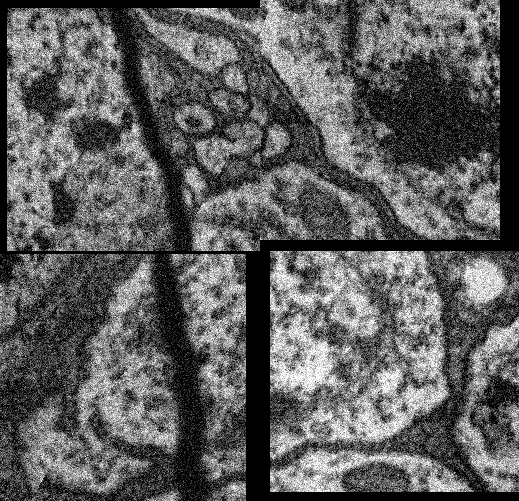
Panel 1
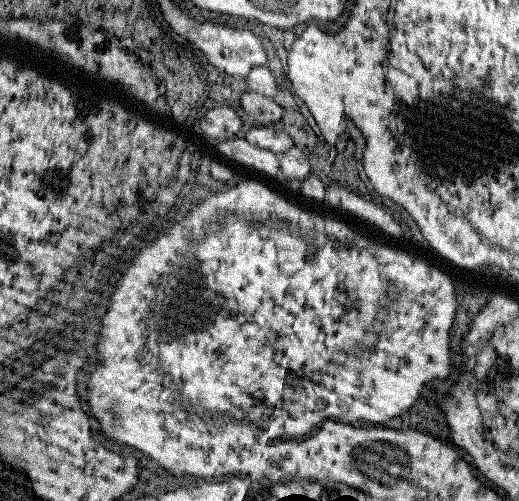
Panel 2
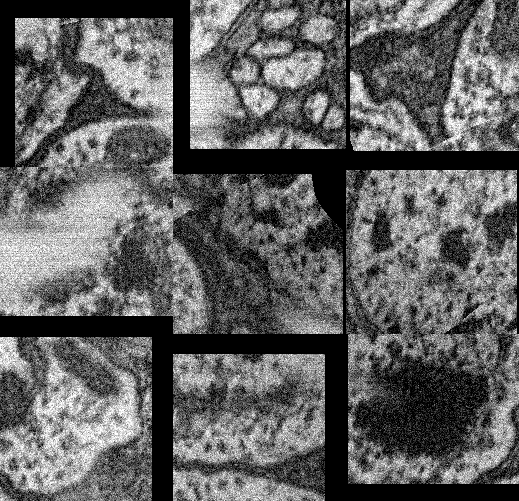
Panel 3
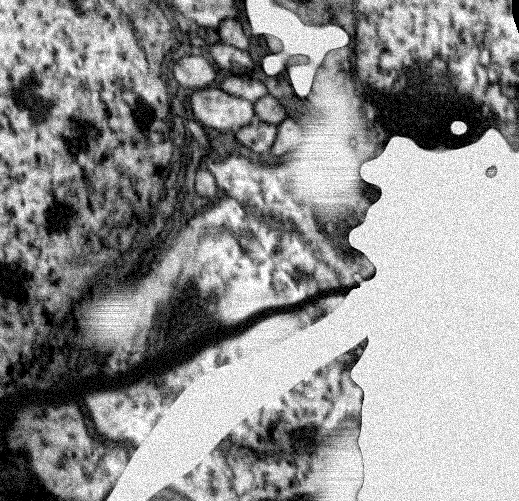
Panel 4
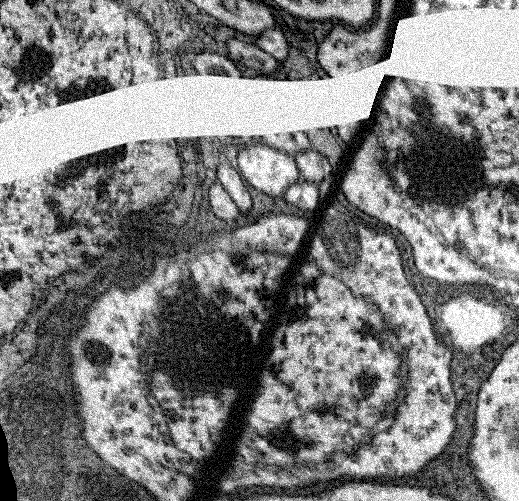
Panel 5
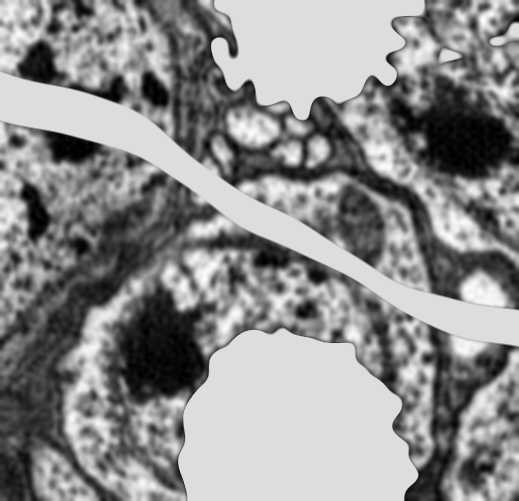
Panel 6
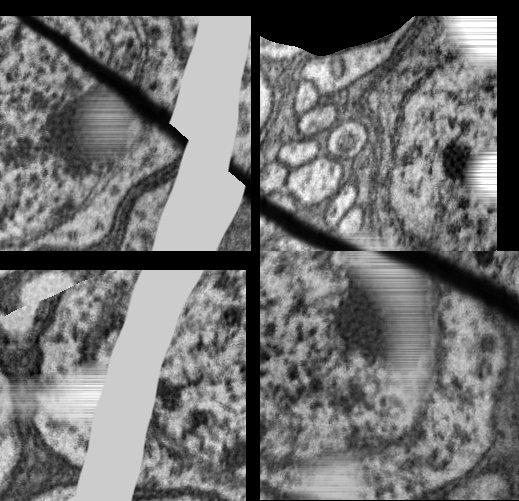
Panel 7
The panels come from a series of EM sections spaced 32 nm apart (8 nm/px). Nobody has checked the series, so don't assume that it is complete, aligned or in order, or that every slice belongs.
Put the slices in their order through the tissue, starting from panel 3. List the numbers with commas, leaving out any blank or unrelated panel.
3, 2, 4, 1, 6, 7, 5

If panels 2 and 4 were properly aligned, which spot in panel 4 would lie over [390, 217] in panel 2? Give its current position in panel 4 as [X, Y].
[364, 201]

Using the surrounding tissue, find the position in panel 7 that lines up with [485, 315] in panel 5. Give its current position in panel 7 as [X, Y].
[36, 288]

